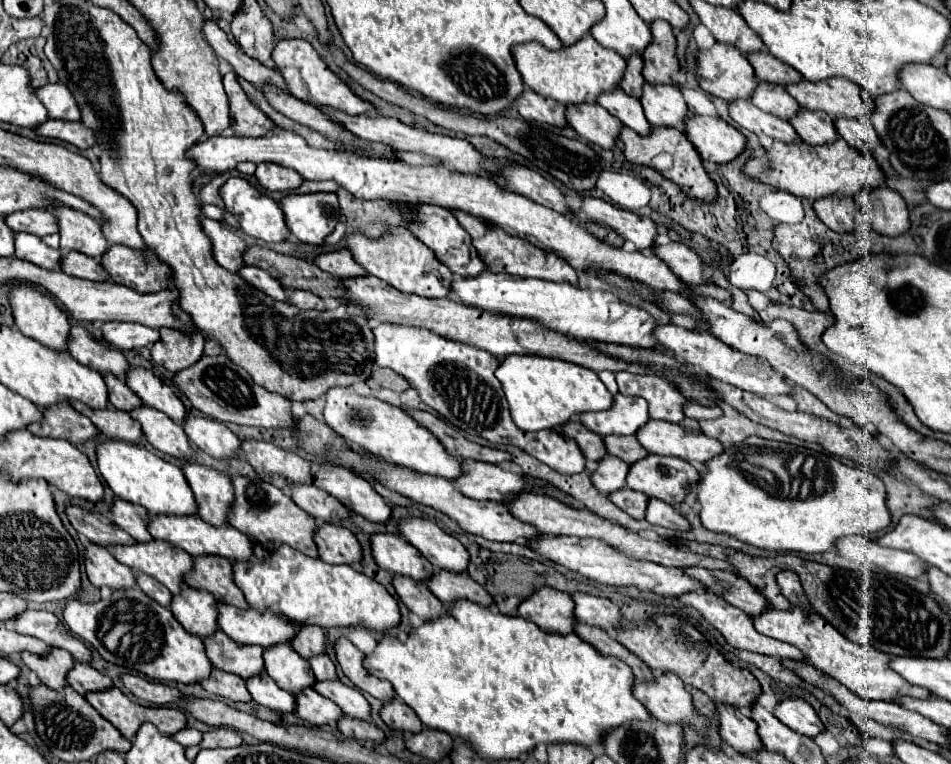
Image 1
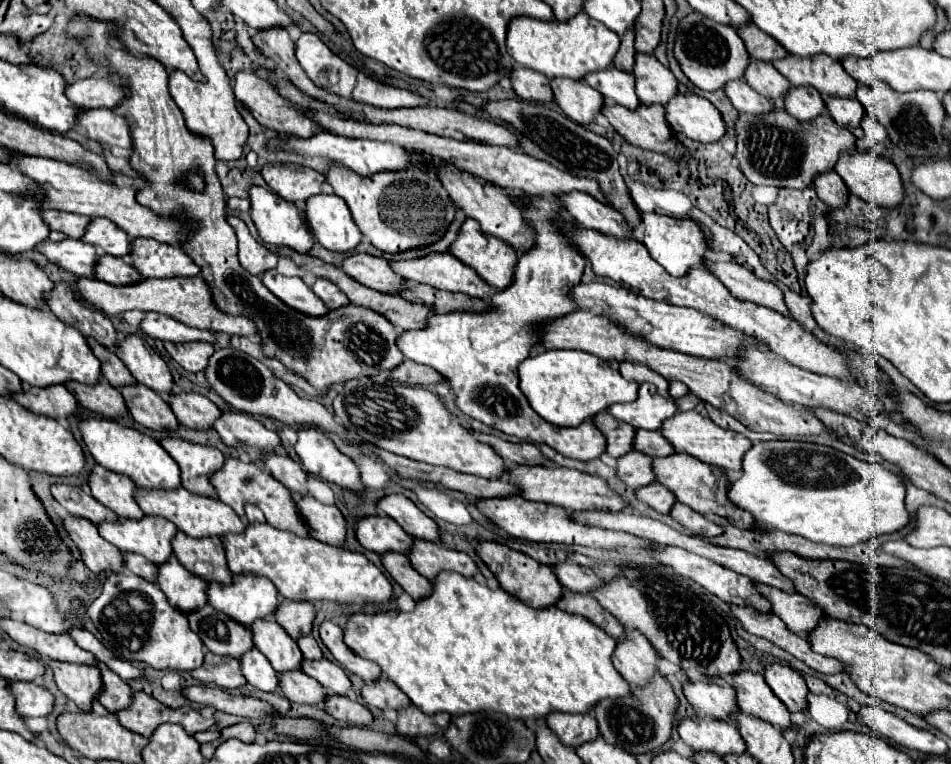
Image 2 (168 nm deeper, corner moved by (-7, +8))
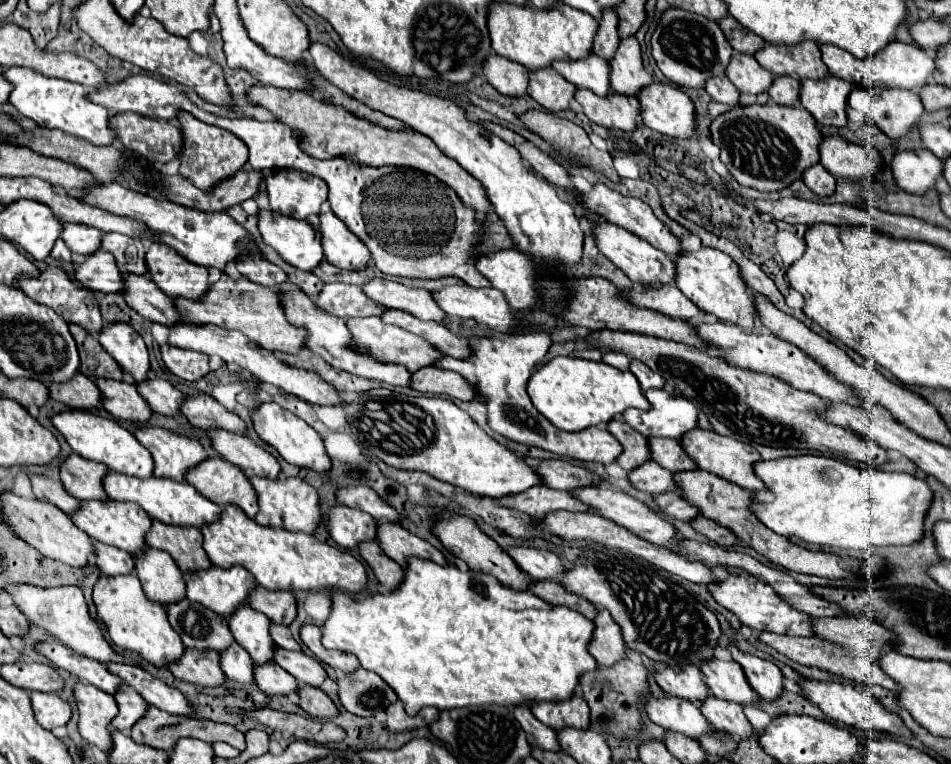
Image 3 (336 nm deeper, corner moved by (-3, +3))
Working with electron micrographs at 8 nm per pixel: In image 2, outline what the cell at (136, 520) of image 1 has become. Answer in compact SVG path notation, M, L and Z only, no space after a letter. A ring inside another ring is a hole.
M96 464L90 470L88 486L90 486L92 496L100 504L110 508L118 518L132 518L134 520L134 518L142 516L138 504L134 502L136 486L128 476L112 472L112 470Z

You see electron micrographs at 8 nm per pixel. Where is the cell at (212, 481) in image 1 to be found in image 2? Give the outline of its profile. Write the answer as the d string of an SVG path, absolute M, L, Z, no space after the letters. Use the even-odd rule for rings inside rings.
M162 436L160 446L176 460L180 468L182 486L194 494L208 494L214 496L214 488L208 480L212 470L222 468L224 454L212 446L194 444L182 440L178 436Z

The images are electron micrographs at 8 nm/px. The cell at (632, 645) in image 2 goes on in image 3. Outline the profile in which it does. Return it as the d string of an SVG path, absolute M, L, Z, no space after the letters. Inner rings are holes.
M598 607L600 615L594 619L596 623L596 631L594 631L594 639L590 645L590 655L602 665L602 667L612 667L618 661L626 659L626 645L620 633L620 625L616 625L616 621L612 621L612 615Z

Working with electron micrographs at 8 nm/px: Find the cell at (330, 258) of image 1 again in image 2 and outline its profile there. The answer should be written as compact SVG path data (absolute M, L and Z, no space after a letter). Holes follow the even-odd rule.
M352 254L350 258L344 260L342 270L356 282L384 294L400 294L410 286L408 280L398 276L390 268L388 260L382 260L370 254Z

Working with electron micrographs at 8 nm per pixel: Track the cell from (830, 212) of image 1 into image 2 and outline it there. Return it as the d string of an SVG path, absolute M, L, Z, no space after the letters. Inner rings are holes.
M830 170L824 174L818 174L812 182L816 194L820 196L820 200L832 208L842 208L848 202L848 188L844 186L844 182L840 180L840 176Z

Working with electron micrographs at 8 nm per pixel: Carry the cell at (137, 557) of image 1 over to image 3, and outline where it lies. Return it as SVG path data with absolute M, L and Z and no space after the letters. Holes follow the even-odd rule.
M82 501L82 507L72 515L76 527L88 533L92 539L128 551L130 555L144 553L146 547L146 533L152 527L150 515L140 509L136 503L120 503L120 501Z

